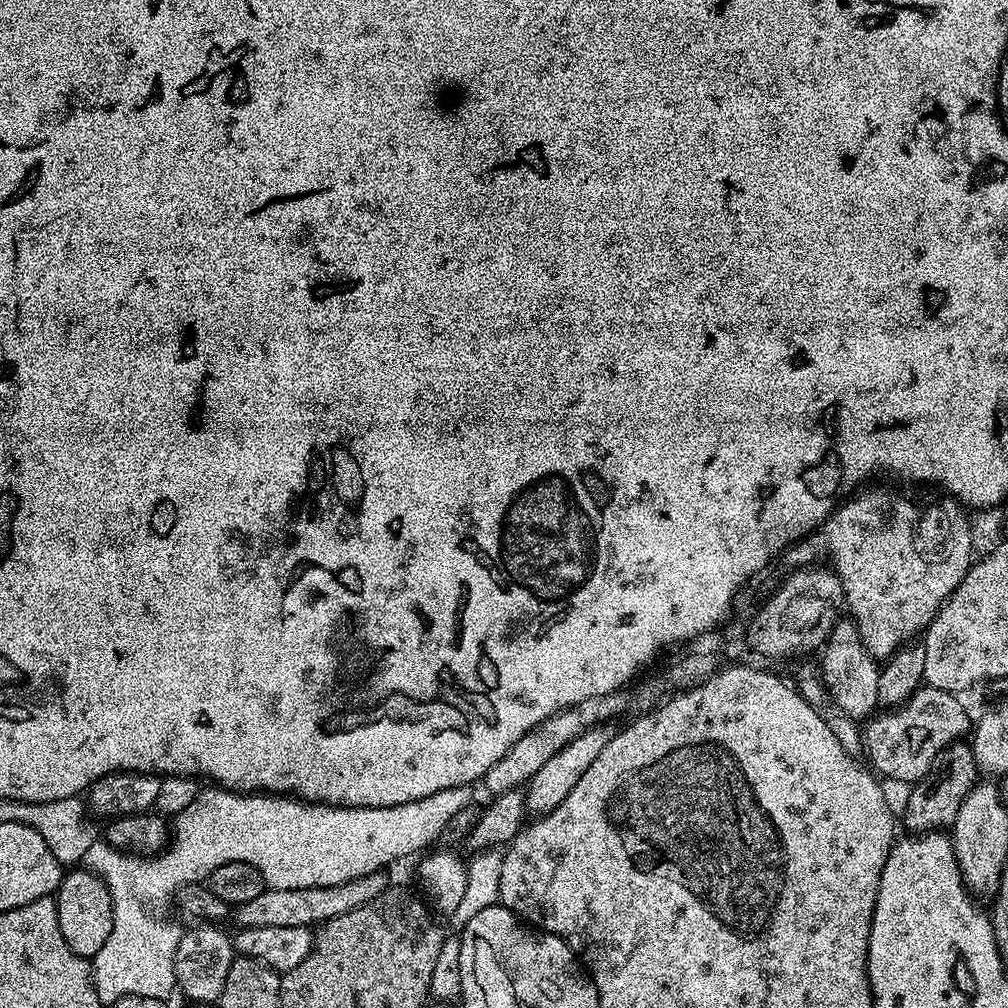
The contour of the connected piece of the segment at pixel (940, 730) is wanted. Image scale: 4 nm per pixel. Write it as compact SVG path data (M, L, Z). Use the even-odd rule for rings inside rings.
M921 686L905 704L873 715L862 728L864 752L873 764L871 767L881 777L901 779L910 785L921 780L938 754L963 741L973 727L973 717L968 717L960 700L963 699L955 692Z

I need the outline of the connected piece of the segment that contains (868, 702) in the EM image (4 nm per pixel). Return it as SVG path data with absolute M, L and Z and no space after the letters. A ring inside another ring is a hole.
M837 619L832 633L828 635L828 643L822 649L822 655L824 657L820 660L818 675L824 681L824 689L832 705L857 722L871 717L878 708L878 674L881 665L860 641L858 630L851 619Z

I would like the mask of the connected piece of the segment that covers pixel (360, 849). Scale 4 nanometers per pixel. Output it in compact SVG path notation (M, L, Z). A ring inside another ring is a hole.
M219 786L200 790L190 806L178 813L170 824L170 843L163 850L147 856L130 856L97 842L86 850L82 861L85 869L91 870L104 880L112 895L112 933L106 938L106 946L91 957L92 981L98 990L101 1005L111 1006L123 996L141 996L167 1001L171 992L177 991L174 974L174 954L182 935L172 920L152 912L152 904L173 903L178 889L187 884L207 881L211 872L227 863L249 863L261 872L265 885L278 890L310 890L338 886L366 874L384 872L387 864L403 856L423 853L435 836L442 836L448 823L462 809L469 807L468 788L451 788L418 802L406 802L389 808L338 808L327 804L309 804L288 794L249 794L229 792Z

